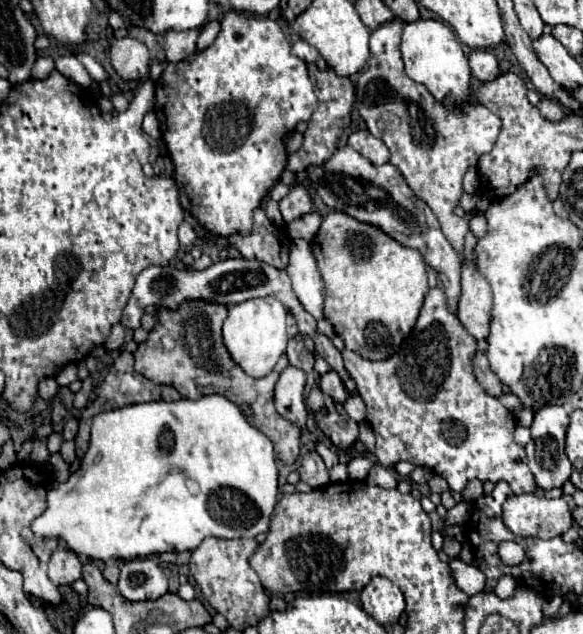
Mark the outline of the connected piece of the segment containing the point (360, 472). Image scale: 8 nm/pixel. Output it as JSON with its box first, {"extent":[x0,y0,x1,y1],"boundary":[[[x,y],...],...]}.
{"extent":[347,455,373,481],"boundary":[[[365,455],[353,459],[353,461],[347,465],[349,479],[353,479],[353,481],[363,481],[363,479],[367,477],[367,473],[369,473],[371,467],[373,467],[373,461],[367,459]]]}

